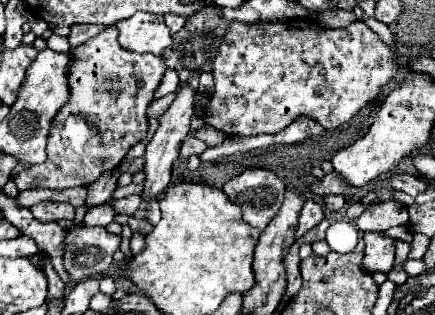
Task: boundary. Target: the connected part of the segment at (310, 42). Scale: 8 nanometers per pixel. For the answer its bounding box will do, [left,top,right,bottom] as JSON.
[203,20,397,136]

